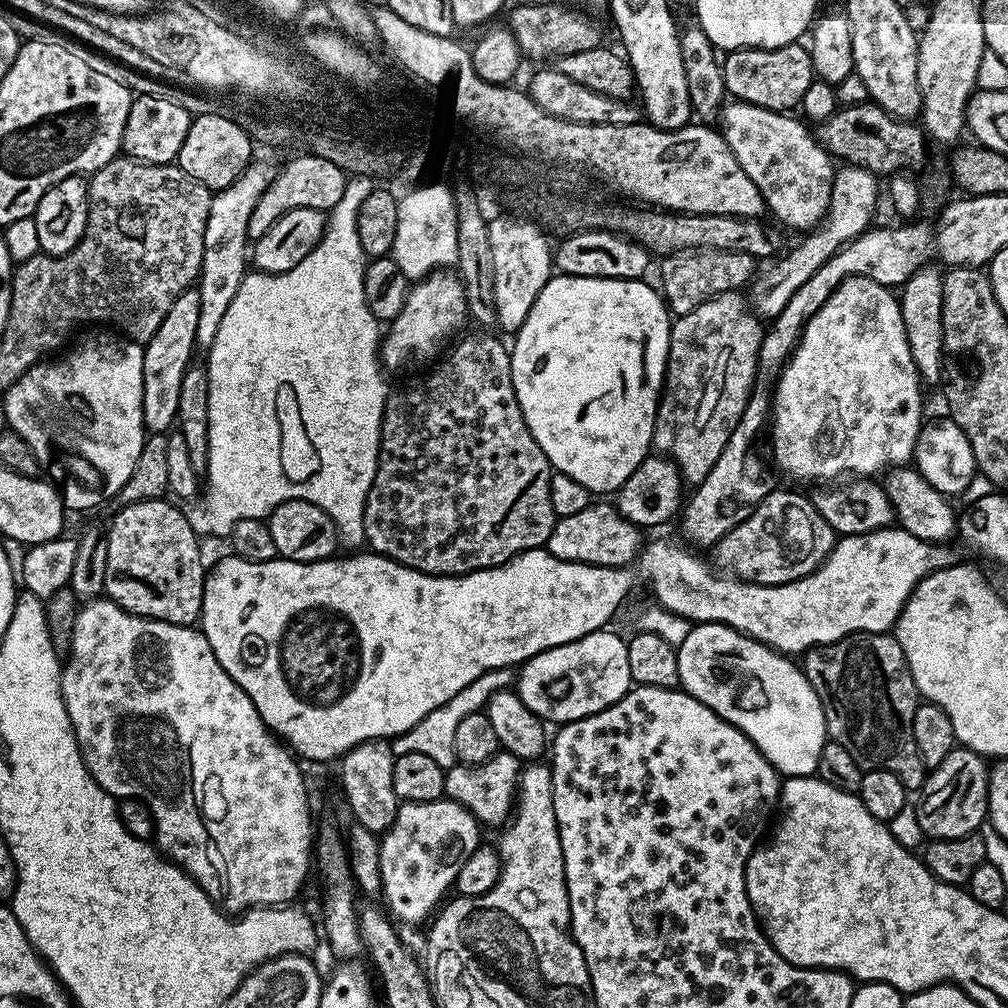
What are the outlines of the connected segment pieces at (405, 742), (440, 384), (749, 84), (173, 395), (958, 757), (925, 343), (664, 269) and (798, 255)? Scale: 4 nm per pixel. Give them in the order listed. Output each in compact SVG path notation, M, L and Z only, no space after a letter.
M493 668L487 671L486 674L480 675L470 686L464 687L450 701L431 711L418 726L414 726L410 731L406 731L403 735L395 737L391 741L392 753L396 757L408 753L422 753L428 758L433 759L434 762L437 762L440 768L445 770L452 768L457 763L453 744L455 731L458 728L459 722L462 722L467 714L481 711L494 693L511 687L515 683L515 677L512 668Z
M492 334L480 335L484 336L468 336L461 344L453 343L447 355L431 369L432 377L421 388L396 392L393 396L391 393L384 402L384 417L380 423L380 453L374 482L370 486L364 507L364 539L371 551L389 556L408 568L431 576L463 576L466 572L496 568L499 564L514 559L520 552L544 548L558 519L554 514L554 506L550 506L550 478L554 469L549 464L542 446L538 446L534 434L530 434L522 410L518 406L512 381L512 353L509 345L488 336Z
M797 42L781 48L738 48L727 53L722 60L727 95L770 111L791 113L799 109L802 94L814 79L811 51L802 45Z
M195 287L188 288L170 306L162 326L144 345L142 366L142 418L145 429L152 434L164 434L176 423L178 414L178 389L182 386L182 374L193 361L192 351L197 351L198 306L200 294Z
M958 746L942 760L926 777L916 807L920 828L930 840L973 835L988 814L987 761L972 749Z
M921 266L904 285L899 289L900 313L902 314L902 326L906 330L906 342L910 342L910 354L914 358L914 366L920 374L921 381L925 385L936 384L940 380L940 367L946 361L944 350L944 331L942 330L942 302L944 301L944 277L941 269Z
M687 248L663 257L659 264L660 284L658 283L658 288L673 317L690 314L690 310L702 306L702 302L718 294L743 289L758 272L757 257L745 252L714 250L713 248Z
M857 166L841 168L833 178L828 212L821 223L803 237L805 240L789 254L788 260L777 259L775 261L777 264L773 268L768 268L765 272L763 269L751 281L750 304L755 315L761 318L774 318L778 315L786 306L786 302L794 298L794 290L798 290L798 286L802 286L802 282L806 282L806 278L810 278L810 274L814 274L814 270L822 266L822 262L826 262L839 248L868 231L873 223L872 211L876 208L876 199L879 198L880 192L882 196L881 185L880 188L876 185L878 183L876 173Z

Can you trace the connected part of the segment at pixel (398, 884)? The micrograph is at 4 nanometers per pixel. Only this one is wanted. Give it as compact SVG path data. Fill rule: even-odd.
M441 798L434 802L401 803L397 807L394 822L380 836L382 900L385 900L383 903L387 911L397 921L405 920L408 924L416 924L424 919L427 921L441 903L440 898L444 891L447 888L449 891L455 885L458 870L462 870L462 862L466 862L466 858L470 858L470 854L474 854L474 850L481 847L480 832L482 826L476 821L474 814L470 814L470 810L466 810L466 806L462 806L457 800Z

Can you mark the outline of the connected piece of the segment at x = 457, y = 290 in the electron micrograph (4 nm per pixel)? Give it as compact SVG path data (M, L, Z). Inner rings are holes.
M448 270L432 272L411 285L398 318L387 325L380 346L381 365L389 373L408 372L411 368L422 367L423 364L431 365L449 347L453 339L451 336L468 319L468 303L459 275Z

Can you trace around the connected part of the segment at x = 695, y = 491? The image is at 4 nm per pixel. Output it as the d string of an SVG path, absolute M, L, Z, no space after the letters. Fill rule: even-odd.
M753 387L746 410L738 426L734 426L734 434L730 434L730 442L726 442L726 450L718 454L718 462L714 462L714 470L710 470L704 481L691 489L692 497L689 500L687 497L679 513L678 521L680 520L680 528L685 536L683 539L689 545L697 544L697 546L692 545L697 549L711 549L715 546L726 534L730 534L730 530L734 530L734 526L746 522L746 518L750 518L752 511L764 501L765 496L773 491L773 473L764 472L764 460L755 452L756 439L759 438L763 428L765 431L766 421L770 416L769 389L760 387Z

